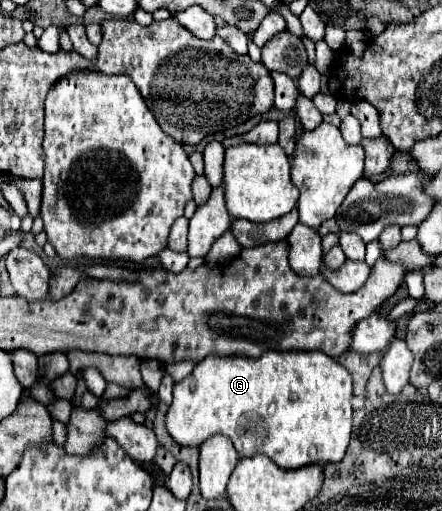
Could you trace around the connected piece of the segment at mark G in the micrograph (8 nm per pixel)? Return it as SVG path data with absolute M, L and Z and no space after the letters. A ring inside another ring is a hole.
M265 351L265 357L259 357L257 361L249 361L249 357L205 357L205 361L197 363L191 375L187 375L183 381L175 383L173 387L173 403L167 411L167 431L173 437L173 441L181 447L199 447L213 435L223 435L231 439L237 453L241 457L253 457L253 455L267 455L277 467L281 469L299 469L313 463L339 463L347 451L349 437L351 437L351 397L353 397L353 379L345 367L341 367L333 357L325 355L322 351Z

